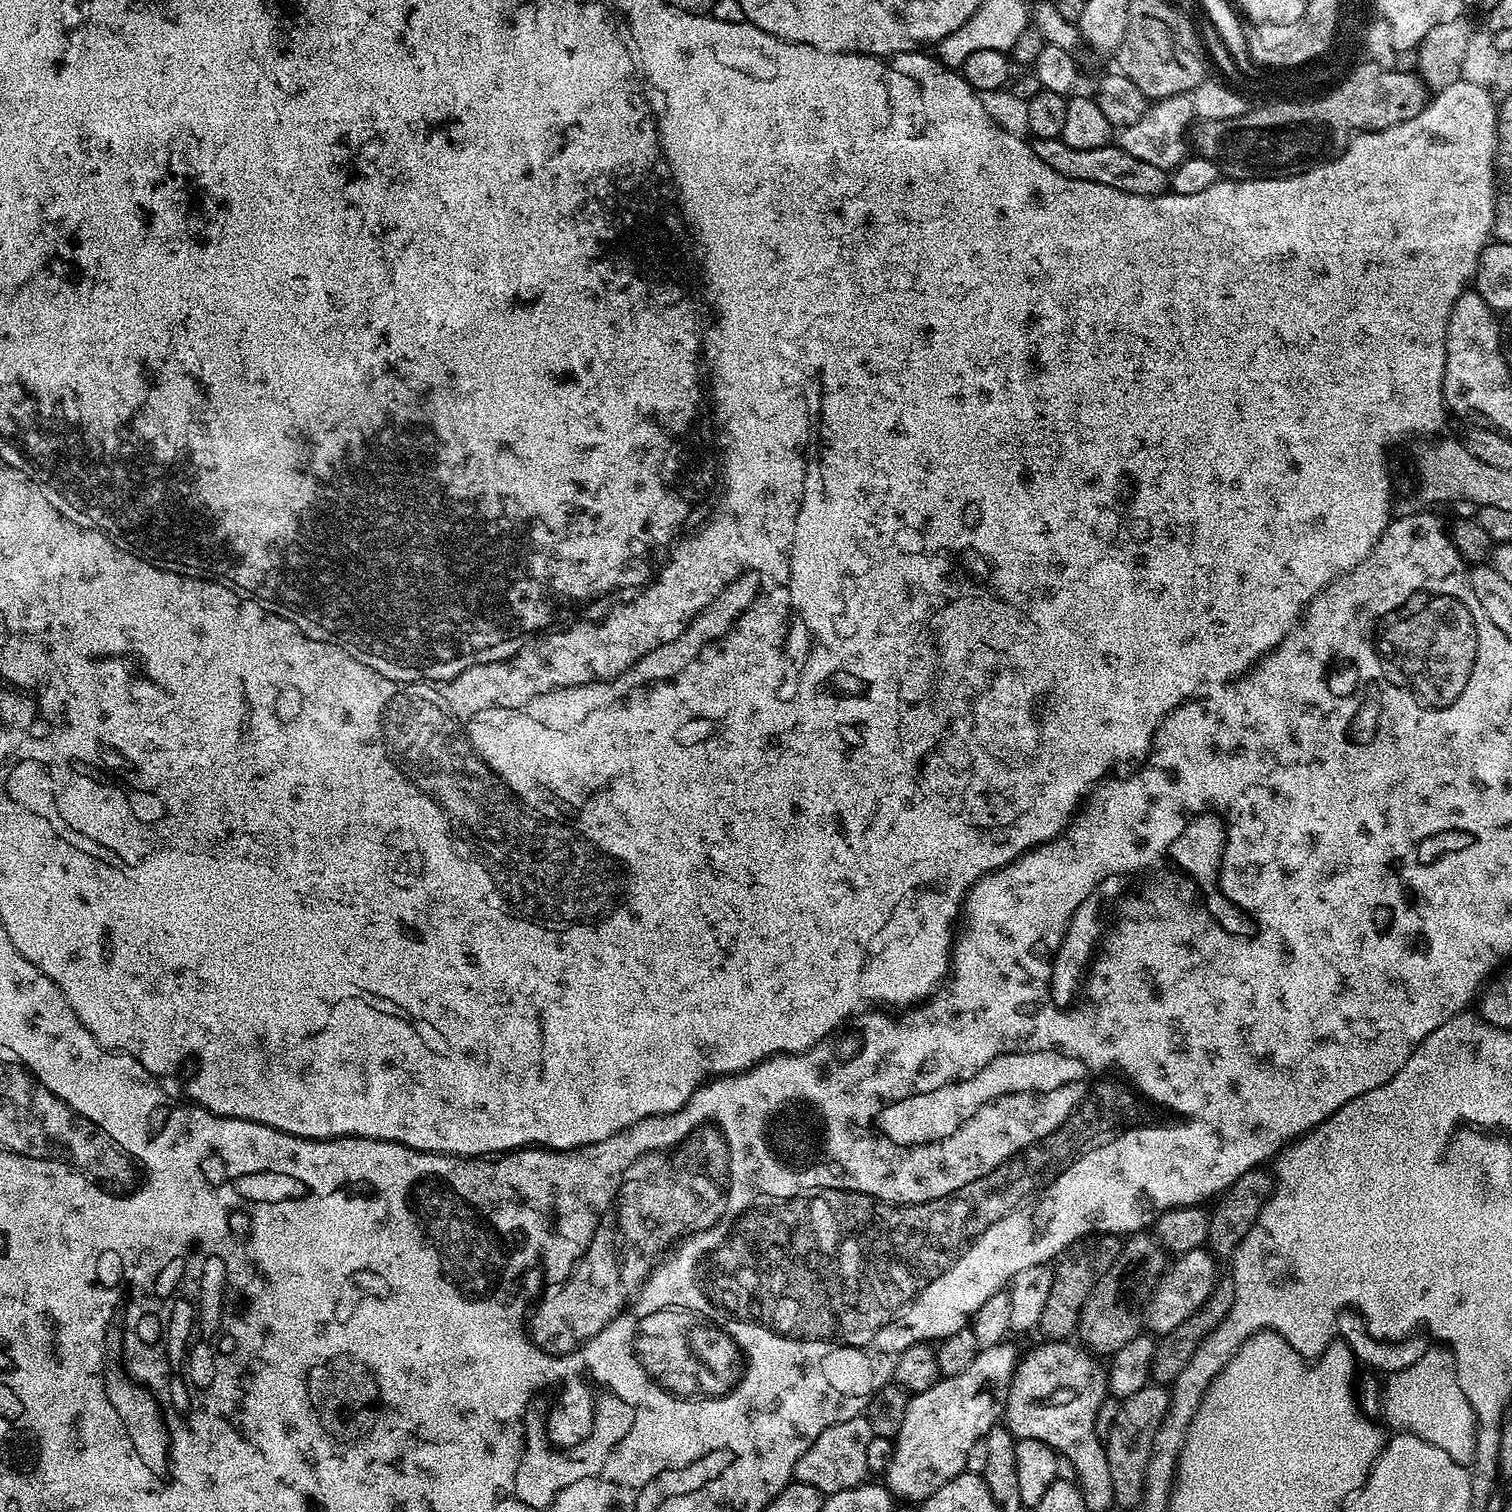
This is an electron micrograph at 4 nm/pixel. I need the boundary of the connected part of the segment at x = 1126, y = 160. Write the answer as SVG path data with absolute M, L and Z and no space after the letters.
M1062 139L1036 140L1032 149L1034 154L1038 154L1038 158L1042 158L1042 162L1046 162L1046 166L1050 166L1050 170L1058 170L1058 174L1069 176L1071 180L1089 180L1143 196L1161 195L1169 187L1169 173L1165 169L1150 166L1150 162L1134 158L1134 154L1126 154L1126 150L1115 143L1102 146L1098 150L1074 150L1074 146L1066 146Z

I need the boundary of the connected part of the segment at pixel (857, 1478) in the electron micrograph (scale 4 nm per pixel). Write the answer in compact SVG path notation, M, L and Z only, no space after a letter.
M864 1414L822 1430L822 1434L818 1434L815 1442L802 1454L802 1458L796 1460L795 1479L806 1482L806 1486L818 1486L818 1490L825 1494L850 1490L865 1483L869 1475L866 1446L870 1446L872 1437L870 1422Z

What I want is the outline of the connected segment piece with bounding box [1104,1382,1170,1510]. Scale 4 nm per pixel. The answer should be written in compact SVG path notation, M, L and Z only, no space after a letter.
M1150 1382L1138 1394L1130 1394L1130 1398L1119 1401L1120 1409L1106 1432L1104 1453L1110 1462L1110 1486L1114 1486L1114 1504L1118 1509L1135 1509L1140 1503L1140 1495L1144 1489L1144 1474L1152 1453L1154 1434L1164 1421L1168 1409L1170 1392L1167 1387Z

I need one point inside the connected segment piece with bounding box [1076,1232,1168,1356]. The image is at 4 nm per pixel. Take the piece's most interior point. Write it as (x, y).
(1111, 1316)

